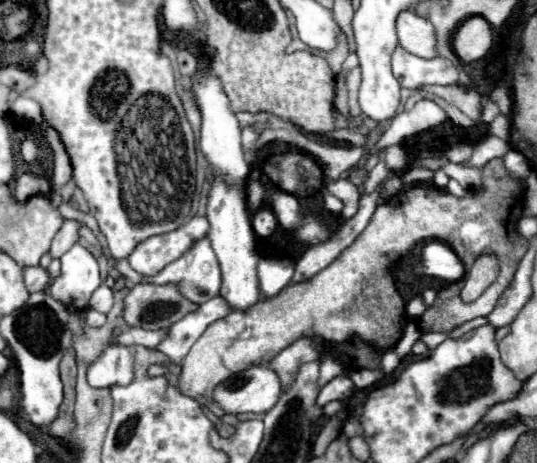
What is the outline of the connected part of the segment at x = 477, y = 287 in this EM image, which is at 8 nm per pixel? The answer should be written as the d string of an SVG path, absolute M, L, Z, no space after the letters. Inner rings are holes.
M480 256L464 278L462 300L466 302L476 300L496 280L496 276L498 276L496 256Z

